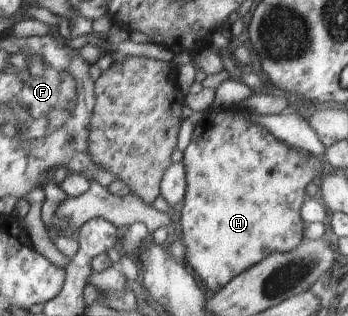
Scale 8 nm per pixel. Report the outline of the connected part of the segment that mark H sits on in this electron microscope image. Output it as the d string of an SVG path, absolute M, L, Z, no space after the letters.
M238 104L228 107L206 107L203 110L202 117L195 122L192 130L190 141L184 150L179 154L179 158L184 167L186 167L187 194L180 210L179 225L182 233L181 242L186 248L184 266L189 266L192 272L200 278L208 290L217 293L224 288L228 281L244 272L246 269L252 268L263 260L267 254L272 252L286 252L295 248L300 241L303 240L303 222L299 215L299 208L304 200L304 186L306 186L306 176L302 172L300 166L322 166L322 162L318 162L318 156L305 155L302 151L293 149L287 144L282 144L270 131L266 130L258 123L252 122L248 114L251 112L238 108Z

